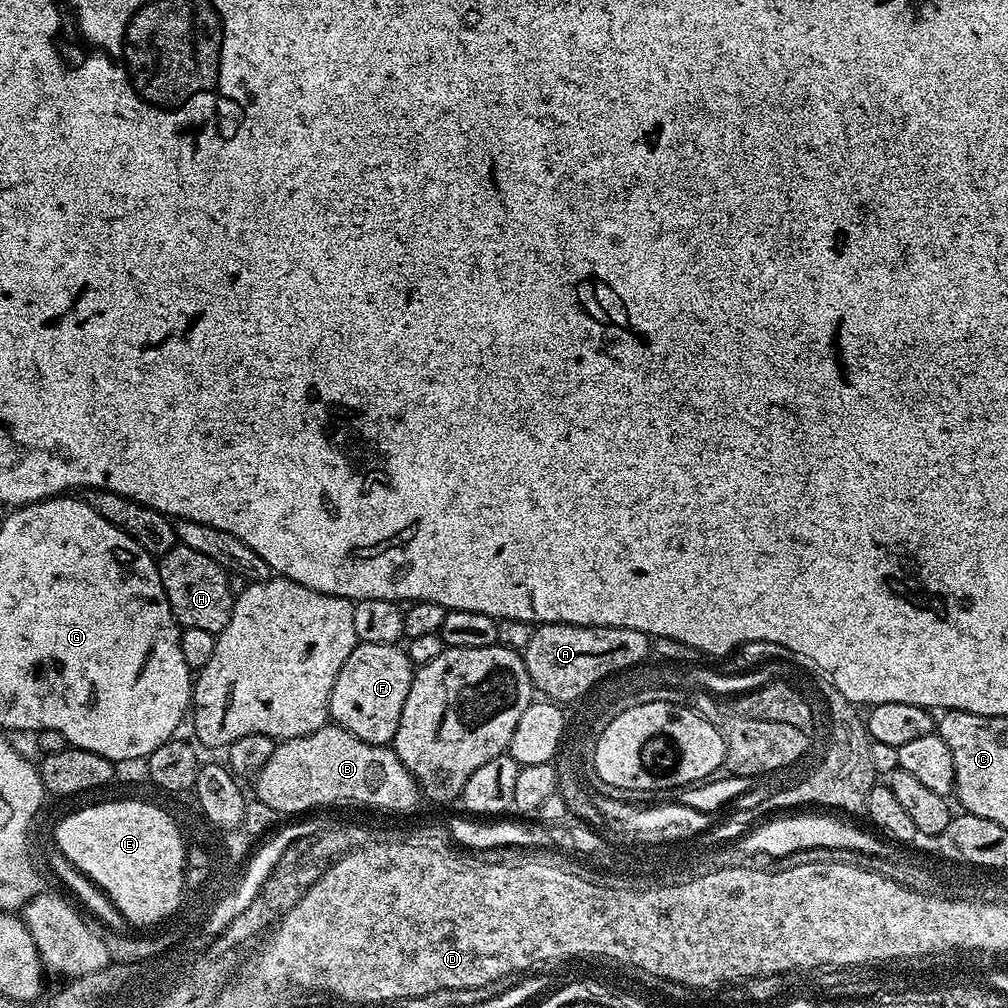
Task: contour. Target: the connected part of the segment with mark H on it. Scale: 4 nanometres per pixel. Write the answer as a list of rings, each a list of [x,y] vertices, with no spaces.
[[[177,543],[165,556],[159,557],[158,567],[170,610],[181,629],[193,628],[218,634],[230,622],[234,590],[228,584],[229,573],[218,567],[206,554],[190,550]]]

